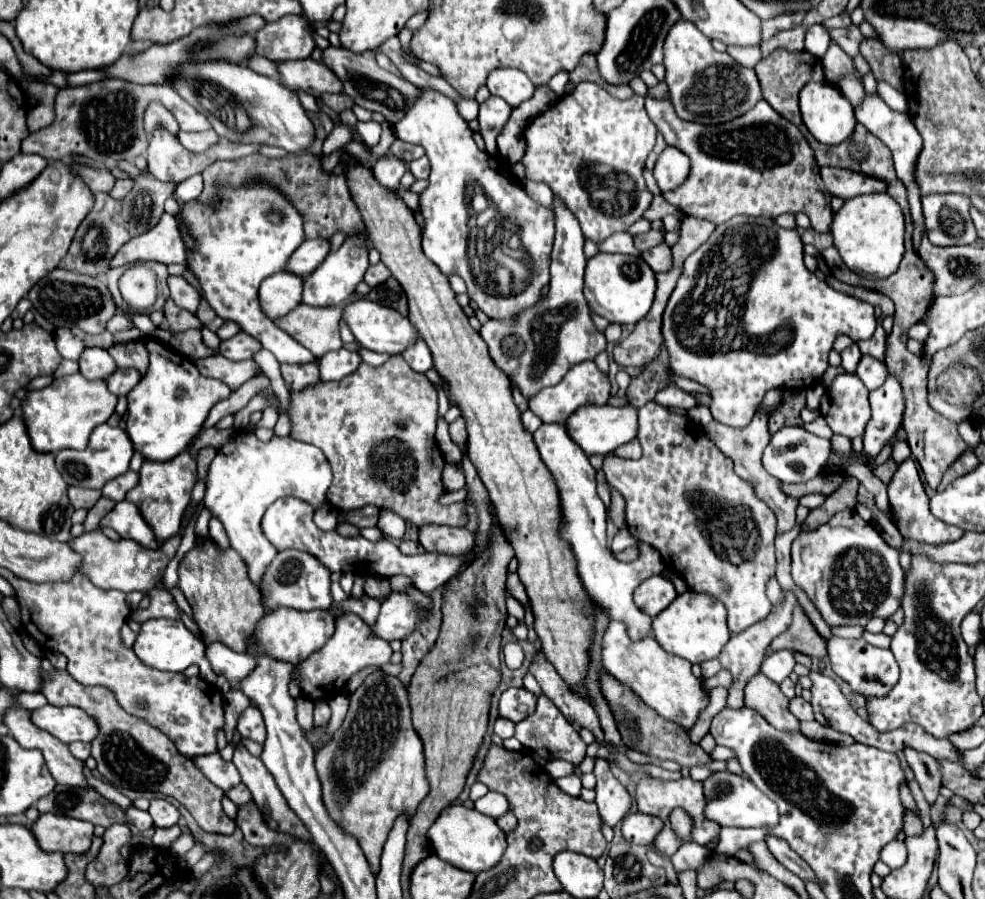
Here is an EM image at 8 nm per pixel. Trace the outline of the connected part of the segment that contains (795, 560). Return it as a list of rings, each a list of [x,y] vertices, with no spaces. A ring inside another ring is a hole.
[[[854,509],[836,513],[828,523],[814,531],[800,531],[792,543],[792,577],[798,587],[806,591],[816,609],[822,613],[830,627],[836,625],[860,625],[864,627],[872,617],[886,619],[884,635],[894,635],[898,626],[889,618],[900,607],[900,595],[904,591],[904,571],[898,563],[898,553],[884,543],[880,533],[866,523]]]

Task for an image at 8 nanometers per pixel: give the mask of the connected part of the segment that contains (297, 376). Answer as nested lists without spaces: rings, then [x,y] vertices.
[[[316,363],[282,365],[282,377],[292,391],[300,391],[302,387],[306,389],[306,387],[320,383],[320,371],[318,371]]]

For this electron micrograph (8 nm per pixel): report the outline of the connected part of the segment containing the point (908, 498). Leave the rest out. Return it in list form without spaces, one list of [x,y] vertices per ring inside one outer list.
[[[912,459],[904,461],[896,475],[892,477],[890,485],[888,485],[888,503],[890,503],[890,513],[892,513],[892,523],[896,525],[896,529],[900,531],[902,537],[908,539],[916,539],[918,543],[928,543],[928,545],[942,545],[942,543],[950,543],[956,541],[964,535],[964,531],[960,531],[960,527],[948,527],[946,523],[940,523],[928,509],[928,495],[924,489],[924,483],[918,477],[918,469],[916,463]]]

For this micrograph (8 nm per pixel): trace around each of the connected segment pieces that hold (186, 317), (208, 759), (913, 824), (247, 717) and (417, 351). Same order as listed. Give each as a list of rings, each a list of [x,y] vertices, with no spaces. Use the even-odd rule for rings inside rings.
[[[172,299],[166,301],[164,315],[166,315],[166,321],[172,331],[186,331],[186,329],[200,329],[202,327],[202,323],[198,321],[198,317],[194,313],[180,309]]]
[[[218,753],[200,757],[198,765],[204,771],[204,775],[224,791],[228,791],[228,789],[232,789],[232,787],[236,787],[240,783],[238,769],[232,763],[224,761]]]
[[[906,811],[904,833],[906,833],[908,837],[914,837],[914,835],[922,835],[922,831],[924,831],[924,827],[922,827],[922,821],[920,821],[920,817],[918,817],[916,813],[912,813],[912,811]]]
[[[250,705],[250,707],[240,715],[240,719],[242,719],[242,727],[258,727],[258,741],[264,741],[264,739],[266,739],[264,719],[262,719],[260,711],[258,711],[254,705]]]
[[[416,339],[404,353],[402,353],[404,361],[418,373],[426,373],[428,369],[432,369],[432,355],[428,345],[422,339]]]

